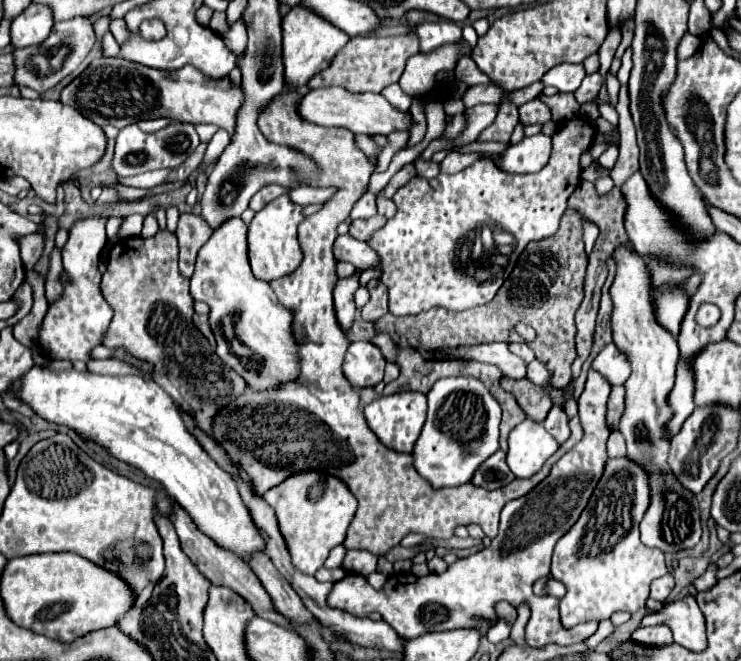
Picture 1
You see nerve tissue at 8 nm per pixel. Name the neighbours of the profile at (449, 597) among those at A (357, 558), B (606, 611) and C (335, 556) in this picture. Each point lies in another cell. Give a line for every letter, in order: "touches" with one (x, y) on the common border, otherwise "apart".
A: touches (353, 572)
B: touches (577, 518)
C: touches (331, 568)

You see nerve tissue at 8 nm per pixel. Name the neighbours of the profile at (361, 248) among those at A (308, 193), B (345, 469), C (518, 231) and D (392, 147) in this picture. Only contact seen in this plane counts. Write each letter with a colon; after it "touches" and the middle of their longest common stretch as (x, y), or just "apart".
A: apart
B: touches (332, 249)
C: touches (375, 252)
D: apart

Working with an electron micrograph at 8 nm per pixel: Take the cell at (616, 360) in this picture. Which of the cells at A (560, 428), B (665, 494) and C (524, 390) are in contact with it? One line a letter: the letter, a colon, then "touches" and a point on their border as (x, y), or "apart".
A: apart
B: touches (627, 357)
C: apart

